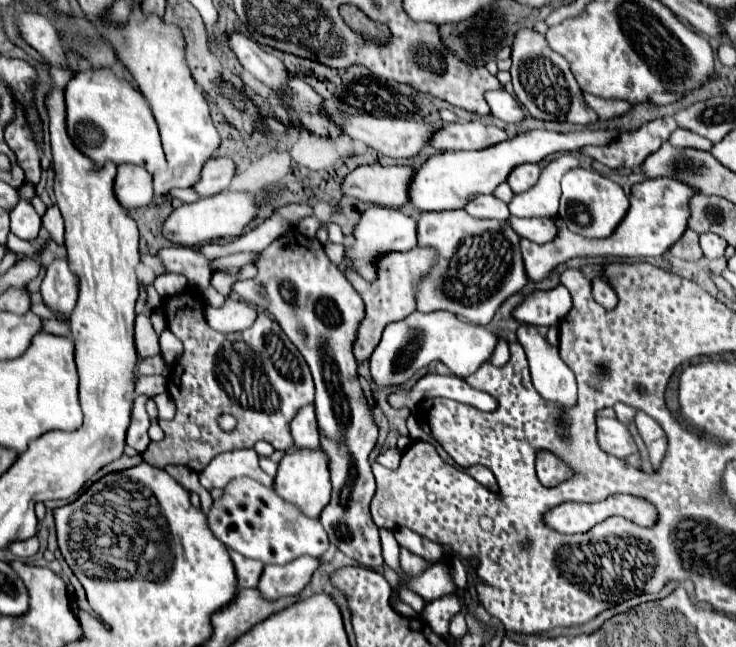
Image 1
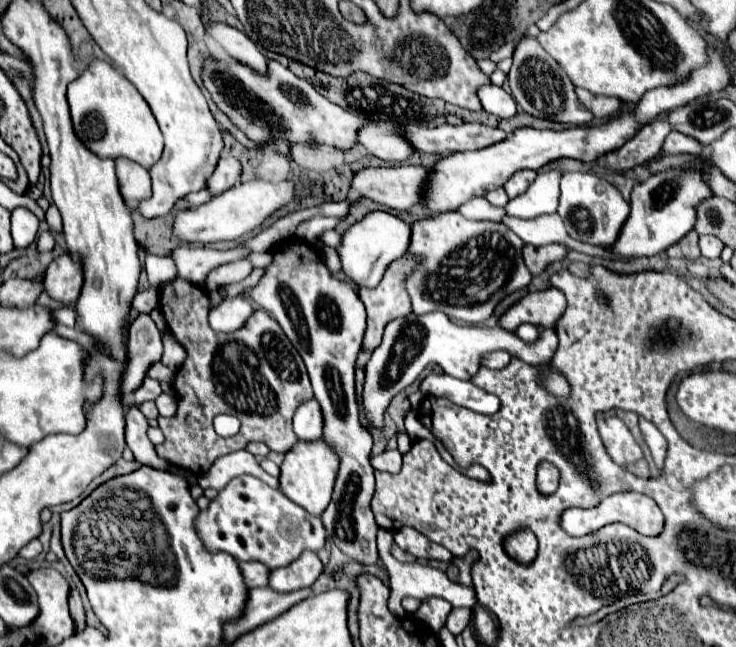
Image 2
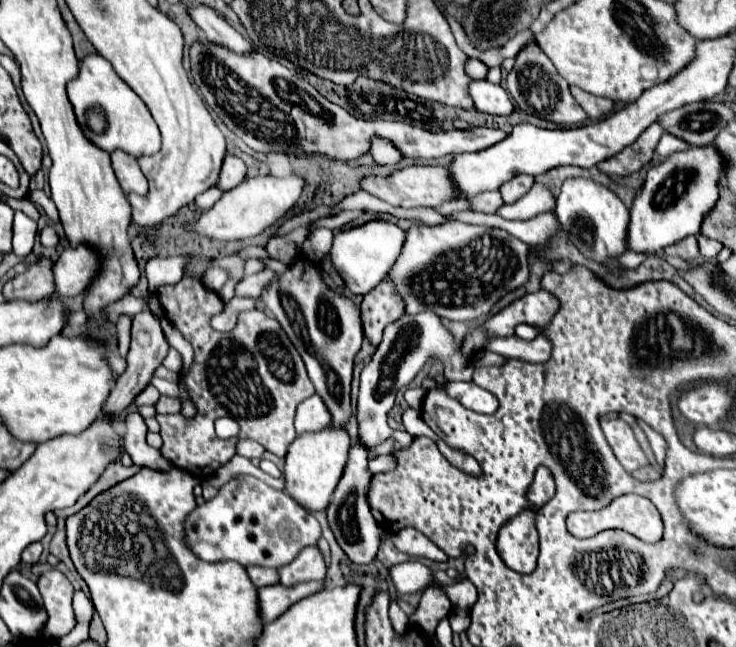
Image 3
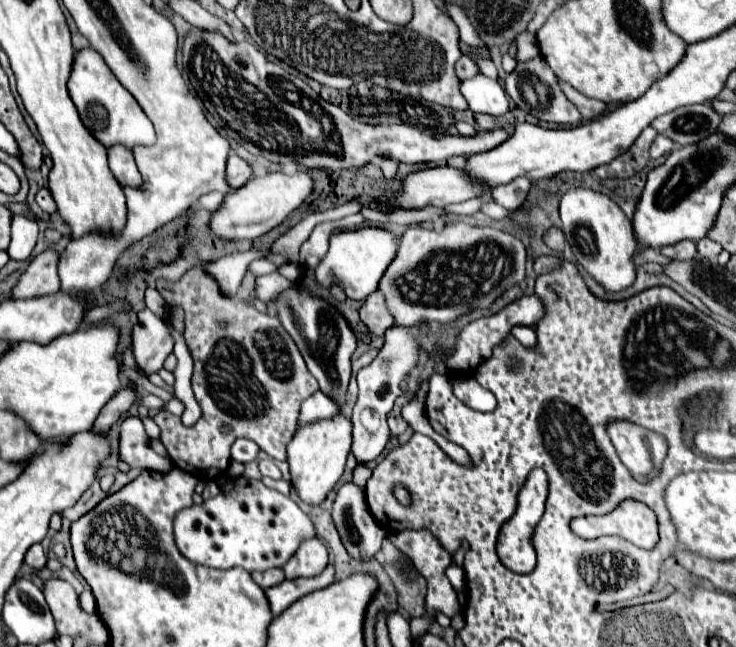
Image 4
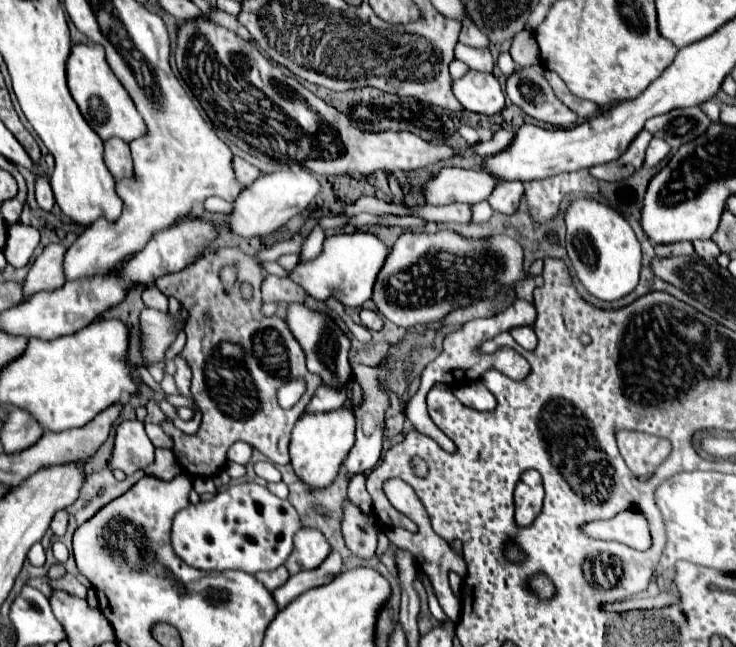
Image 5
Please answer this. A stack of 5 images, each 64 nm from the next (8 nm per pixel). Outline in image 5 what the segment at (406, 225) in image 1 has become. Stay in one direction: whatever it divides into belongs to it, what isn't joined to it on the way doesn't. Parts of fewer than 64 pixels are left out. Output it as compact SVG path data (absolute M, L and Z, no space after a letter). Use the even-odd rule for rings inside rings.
M354 232L354 234L336 234L326 238L324 250L318 258L306 264L296 266L296 282L314 298L328 300L336 296L344 306L362 306L372 296L372 288L376 284L376 276L388 258L392 248L384 244L378 236L370 232Z

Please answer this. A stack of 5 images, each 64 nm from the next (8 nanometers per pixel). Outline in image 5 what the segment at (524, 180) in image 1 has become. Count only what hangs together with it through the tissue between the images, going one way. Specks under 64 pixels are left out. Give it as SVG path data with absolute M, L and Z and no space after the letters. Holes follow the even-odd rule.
M520 180L518 182L500 182L494 188L488 202L496 212L514 214L520 206L522 196L524 196L524 182L520 182Z

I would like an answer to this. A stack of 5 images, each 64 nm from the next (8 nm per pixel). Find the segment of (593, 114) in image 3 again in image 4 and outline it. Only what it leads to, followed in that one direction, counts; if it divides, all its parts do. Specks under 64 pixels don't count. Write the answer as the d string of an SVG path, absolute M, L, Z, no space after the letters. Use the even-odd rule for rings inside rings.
M560 82L560 84L562 84L564 94L568 96L568 100L576 104L576 108L580 110L580 114L584 116L584 120L594 120L594 118L598 118L598 116L602 116L602 114L606 112L606 104L604 104L604 102L592 100L592 98L588 98L588 96L576 92L576 88L572 88L572 86L566 84L566 82Z

